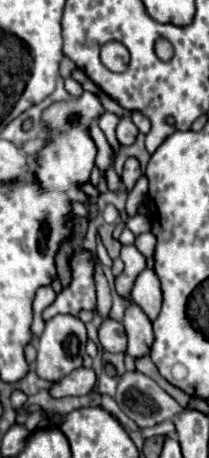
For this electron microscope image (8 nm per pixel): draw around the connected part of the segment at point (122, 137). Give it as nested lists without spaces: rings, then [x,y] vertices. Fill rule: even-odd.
[[[99,92],[98,96],[100,96],[100,102],[102,102],[104,109],[108,110],[108,112],[114,112],[114,114],[120,118],[118,128],[116,128],[116,138],[118,138],[118,142],[124,144],[124,146],[132,144],[132,142],[136,140],[136,136],[138,136],[138,128],[136,128],[134,122],[132,122],[132,112],[126,110],[126,108],[122,108],[120,104],[116,104],[116,102],[104,92]]]

